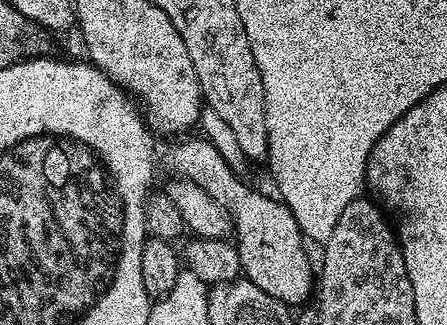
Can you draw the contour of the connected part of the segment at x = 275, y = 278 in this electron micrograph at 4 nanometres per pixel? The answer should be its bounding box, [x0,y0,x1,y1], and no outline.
[172,138,314,308]

